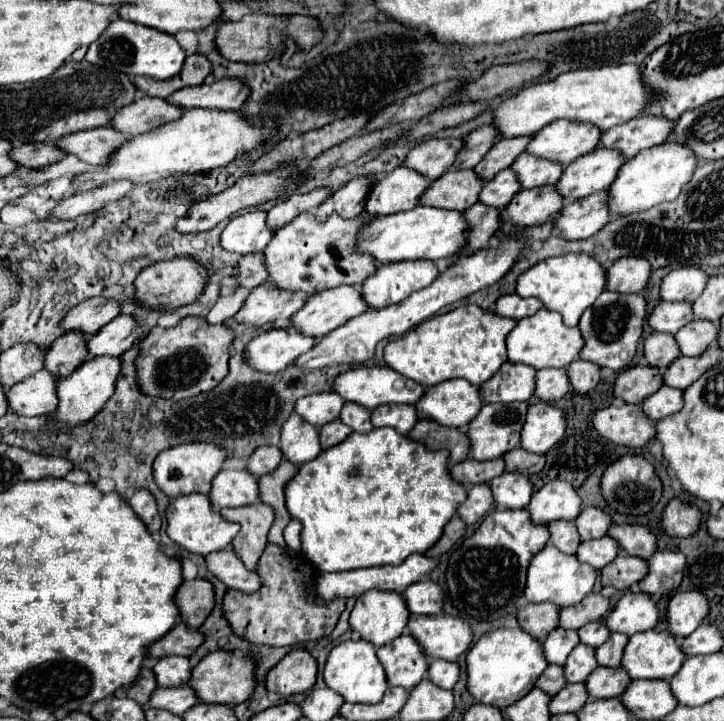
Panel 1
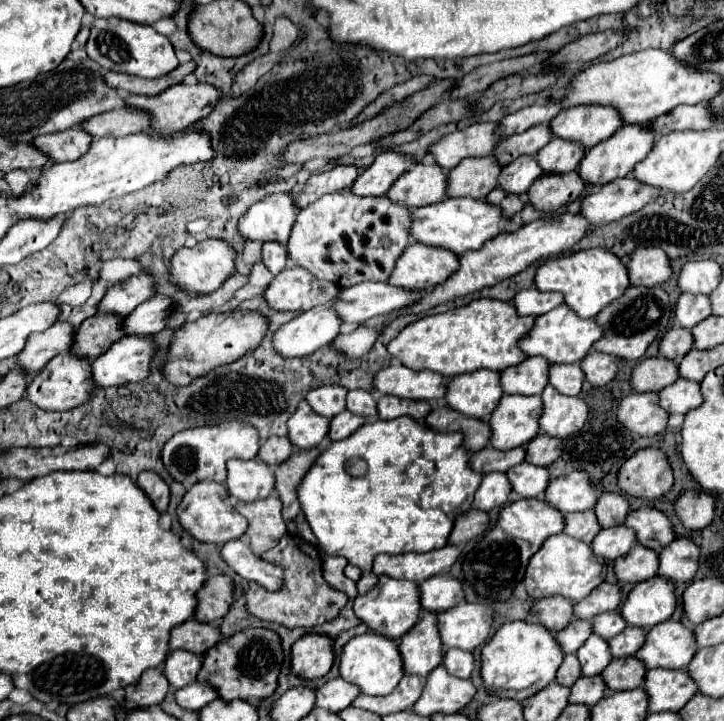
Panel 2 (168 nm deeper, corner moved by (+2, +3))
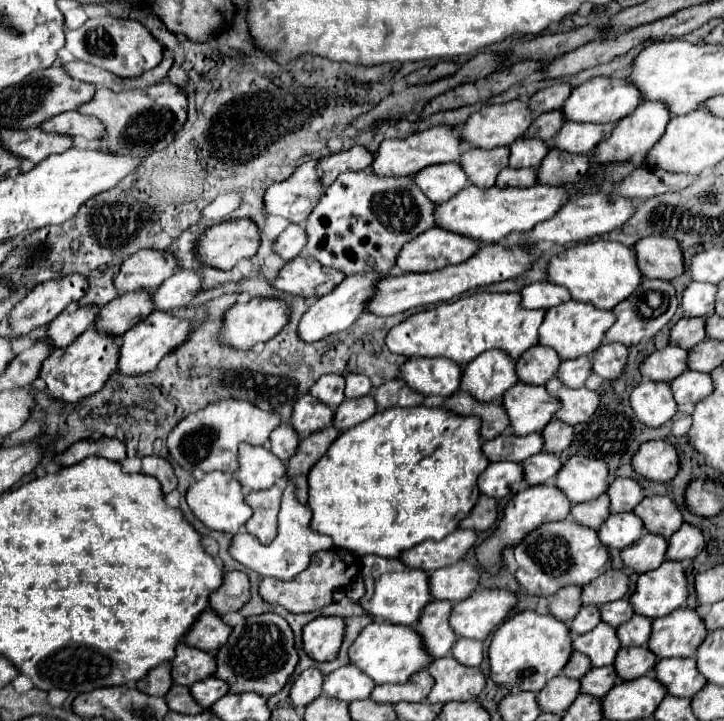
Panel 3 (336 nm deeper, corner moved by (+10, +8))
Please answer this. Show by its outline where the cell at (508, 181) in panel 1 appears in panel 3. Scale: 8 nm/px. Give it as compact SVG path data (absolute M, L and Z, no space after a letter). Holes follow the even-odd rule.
M519 138L511 144L511 168L527 168L527 166L539 166L545 154L549 152L549 144L539 138Z

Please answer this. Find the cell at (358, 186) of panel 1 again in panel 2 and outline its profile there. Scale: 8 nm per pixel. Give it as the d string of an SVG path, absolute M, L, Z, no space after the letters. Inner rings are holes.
M383 151L375 157L373 165L359 173L357 181L349 187L349 191L357 197L365 195L385 195L387 189L393 185L393 181L407 171L407 167L413 161L401 153L395 151Z

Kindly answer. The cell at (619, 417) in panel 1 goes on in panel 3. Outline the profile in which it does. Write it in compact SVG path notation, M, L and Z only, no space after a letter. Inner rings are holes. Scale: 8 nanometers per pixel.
M641 382L631 394L631 406L635 416L651 428L663 426L677 414L677 402L669 382Z

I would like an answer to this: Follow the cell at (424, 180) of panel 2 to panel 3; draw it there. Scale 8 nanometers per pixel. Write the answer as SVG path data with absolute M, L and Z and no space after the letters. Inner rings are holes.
M447 162L447 164L435 164L429 168L423 168L415 176L417 186L437 204L443 204L445 200L453 198L461 188L469 186L467 174L457 162Z

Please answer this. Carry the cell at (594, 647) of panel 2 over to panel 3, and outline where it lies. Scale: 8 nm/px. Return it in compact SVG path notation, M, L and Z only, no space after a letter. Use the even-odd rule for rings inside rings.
M601 622L591 632L585 632L573 640L573 648L587 654L593 666L607 666L615 662L615 654L621 648L617 630L611 624Z

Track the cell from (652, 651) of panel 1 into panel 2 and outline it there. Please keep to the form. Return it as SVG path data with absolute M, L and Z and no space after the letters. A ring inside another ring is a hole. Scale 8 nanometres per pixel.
M663 621L647 631L645 645L635 657L645 669L685 669L697 651L691 627L681 621Z

